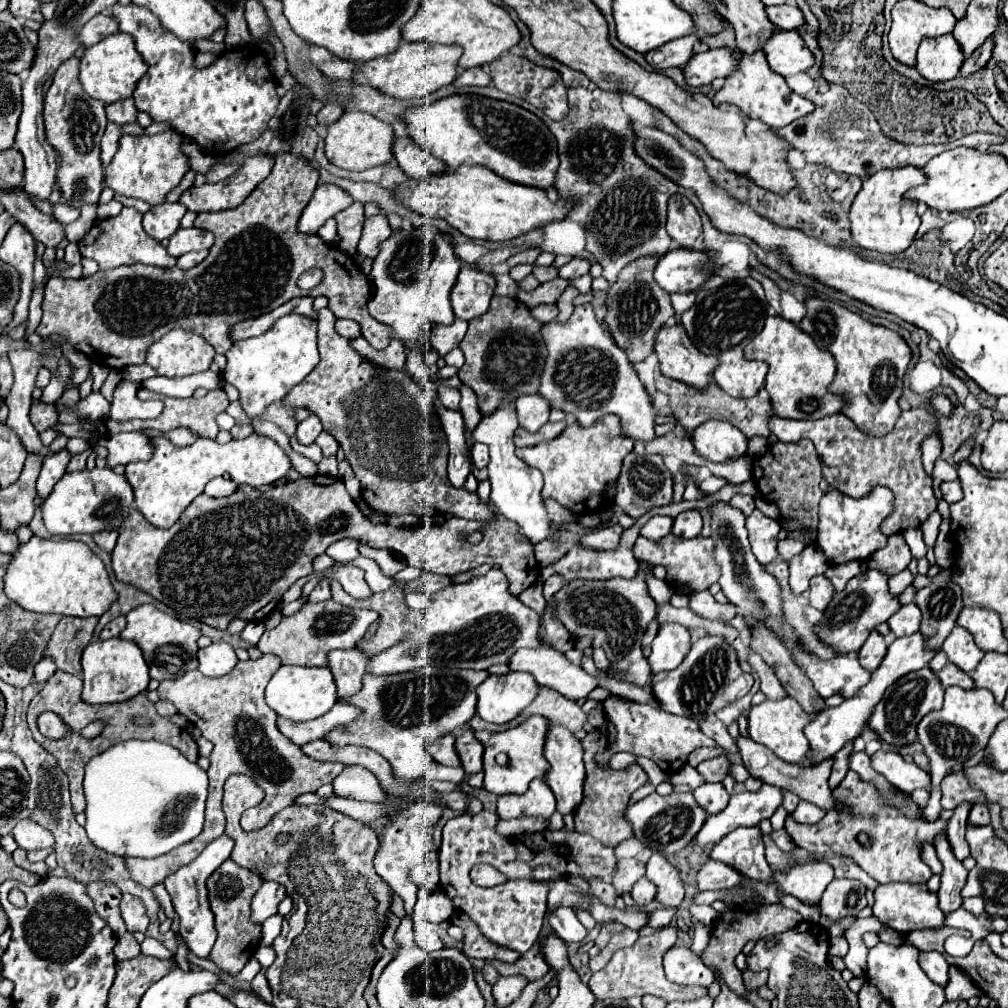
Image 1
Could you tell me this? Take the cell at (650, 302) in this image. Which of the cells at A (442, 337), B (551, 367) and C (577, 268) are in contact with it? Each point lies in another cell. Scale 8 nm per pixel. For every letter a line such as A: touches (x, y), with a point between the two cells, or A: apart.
A: apart
B: touches (616, 344)
C: apart

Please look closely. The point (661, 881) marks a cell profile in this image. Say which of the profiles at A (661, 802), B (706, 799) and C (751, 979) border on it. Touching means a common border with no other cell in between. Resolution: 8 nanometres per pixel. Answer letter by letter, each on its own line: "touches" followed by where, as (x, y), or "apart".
A: touches (660, 852)
B: apart
C: apart

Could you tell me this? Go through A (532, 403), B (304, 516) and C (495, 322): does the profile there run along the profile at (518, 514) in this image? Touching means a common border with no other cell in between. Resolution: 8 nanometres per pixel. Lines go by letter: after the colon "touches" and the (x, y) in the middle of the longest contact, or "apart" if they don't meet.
A: touches (516, 413)
B: touches (515, 524)
C: touches (498, 408)

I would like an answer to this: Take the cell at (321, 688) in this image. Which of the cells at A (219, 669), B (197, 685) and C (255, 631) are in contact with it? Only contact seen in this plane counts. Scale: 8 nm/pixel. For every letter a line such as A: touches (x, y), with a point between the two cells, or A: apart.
A: apart
B: touches (265, 689)
C: apart

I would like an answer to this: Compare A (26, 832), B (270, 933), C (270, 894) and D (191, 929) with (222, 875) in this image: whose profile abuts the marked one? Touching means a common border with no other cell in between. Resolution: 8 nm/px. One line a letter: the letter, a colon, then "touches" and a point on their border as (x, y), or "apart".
A: apart
B: touches (261, 933)
C: touches (250, 906)
D: touches (210, 906)

